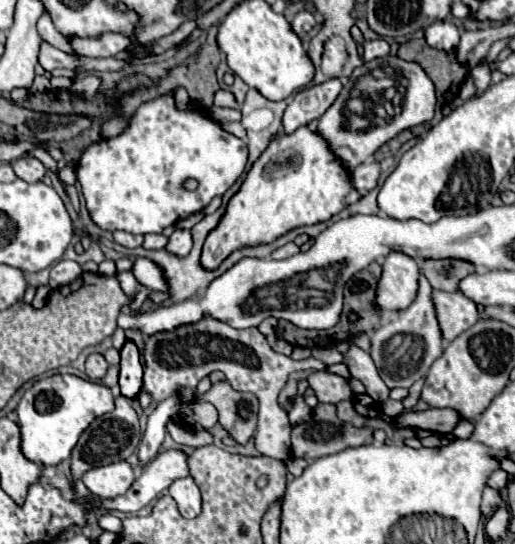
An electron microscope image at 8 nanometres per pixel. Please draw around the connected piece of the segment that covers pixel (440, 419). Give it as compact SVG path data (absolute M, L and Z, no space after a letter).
M427 409L427 411L417 411L417 413L405 413L401 415L395 425L397 427L419 427L427 429L431 433L439 435L449 435L461 421L461 415L455 409Z

